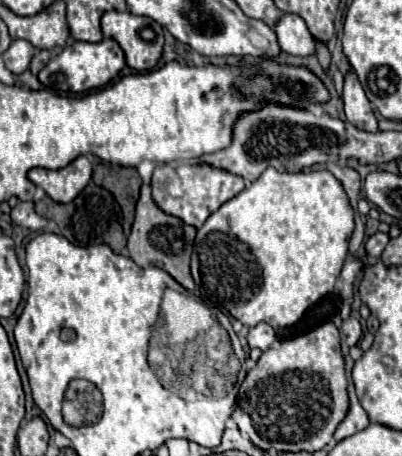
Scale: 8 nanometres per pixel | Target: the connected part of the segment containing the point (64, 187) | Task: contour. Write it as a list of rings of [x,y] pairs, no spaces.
[[[88,157],[74,159],[68,167],[50,171],[50,169],[32,169],[28,173],[28,179],[42,187],[50,199],[56,203],[70,203],[90,181],[92,177],[92,165]]]

